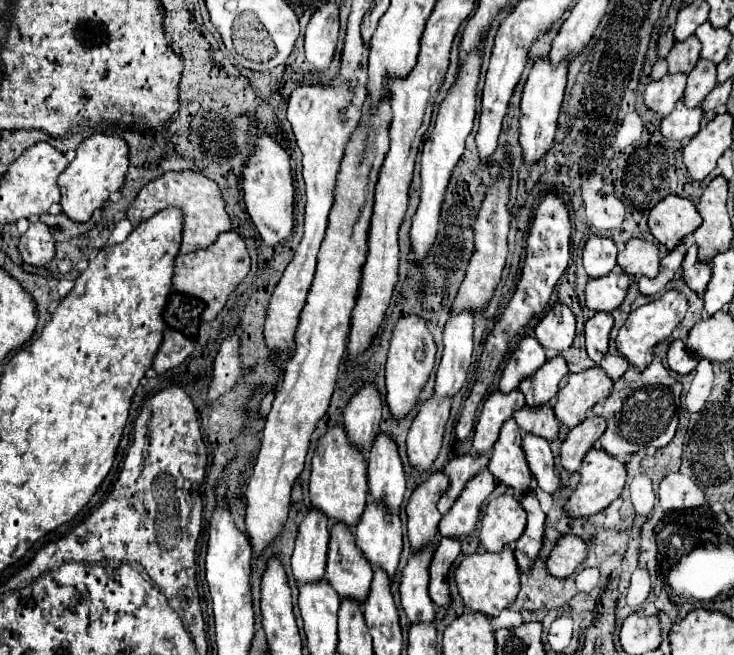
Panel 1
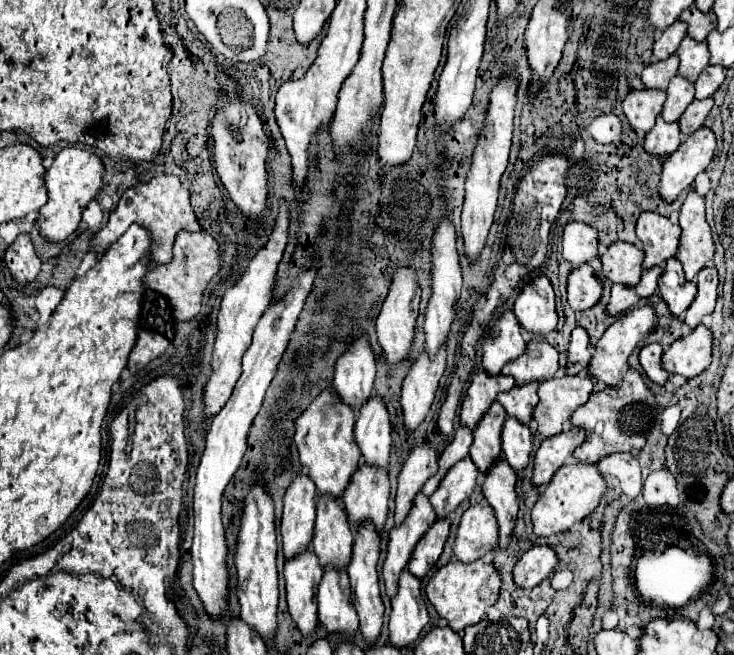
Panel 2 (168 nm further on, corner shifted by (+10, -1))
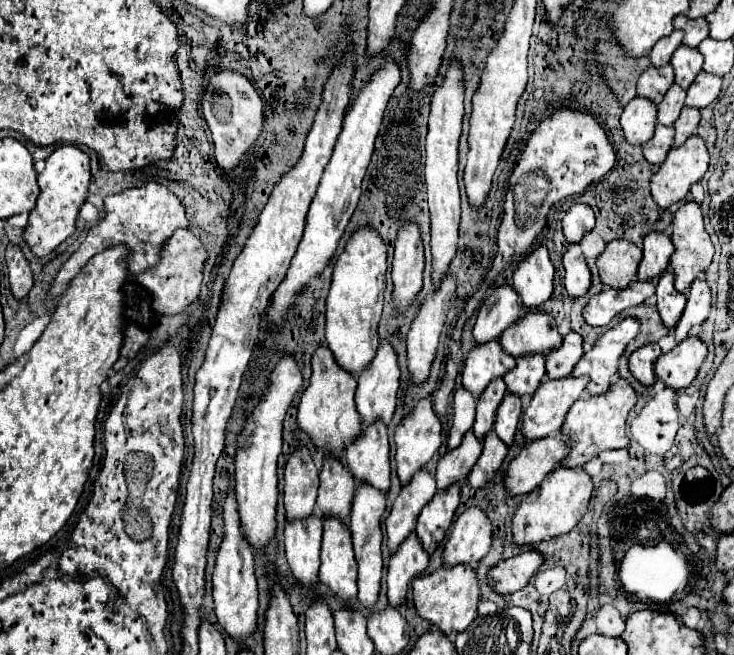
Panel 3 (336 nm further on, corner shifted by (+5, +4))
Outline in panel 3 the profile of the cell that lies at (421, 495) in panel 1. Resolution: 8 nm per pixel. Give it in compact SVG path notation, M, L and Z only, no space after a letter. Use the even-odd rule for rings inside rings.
M431 395L419 399L415 403L415 407L401 419L401 423L395 429L395 445L397 445L397 449L395 449L397 475L399 475L401 485L405 485L405 483L409 483L409 479L413 477L413 473L417 473L419 469L423 469L427 465L427 461L441 447L441 421L433 413Z

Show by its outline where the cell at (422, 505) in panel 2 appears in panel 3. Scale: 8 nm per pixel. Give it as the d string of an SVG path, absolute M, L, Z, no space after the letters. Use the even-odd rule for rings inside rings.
M427 469L417 471L411 477L411 483L401 487L401 493L393 501L391 513L385 519L385 529L387 529L391 551L395 551L399 547L399 543L411 531L415 531L417 517L419 517L421 509L427 505L427 501L435 495L435 491L437 491L435 479L429 475Z

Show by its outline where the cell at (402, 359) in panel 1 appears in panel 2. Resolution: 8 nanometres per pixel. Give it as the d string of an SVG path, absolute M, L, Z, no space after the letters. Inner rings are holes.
M402 268L394 274L390 292L384 300L382 312L376 320L376 332L378 332L378 342L384 350L384 358L386 362L394 368L400 362L404 362L412 350L412 342L414 342L414 326L416 326L416 318L418 318L418 302L420 302L420 288L414 276L412 268Z

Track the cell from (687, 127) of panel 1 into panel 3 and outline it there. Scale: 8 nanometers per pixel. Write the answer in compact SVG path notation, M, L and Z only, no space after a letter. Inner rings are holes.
M665 125L655 127L653 139L643 145L643 155L651 165L661 165L663 163L667 151L673 145L673 135L675 135L673 127L665 127Z

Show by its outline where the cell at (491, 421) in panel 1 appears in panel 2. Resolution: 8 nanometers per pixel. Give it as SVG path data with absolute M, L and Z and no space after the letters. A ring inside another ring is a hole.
M482 370L476 372L462 402L460 424L466 424L466 428L474 430L478 426L478 420L482 420L482 416L486 414L486 408L496 402L496 396L500 392L508 392L510 388L514 388L514 384L516 382L510 376L486 376L486 372Z

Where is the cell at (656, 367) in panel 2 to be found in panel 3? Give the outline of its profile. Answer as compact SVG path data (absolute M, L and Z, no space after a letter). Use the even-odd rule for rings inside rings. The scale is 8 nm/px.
M649 343L639 347L637 351L631 353L629 357L629 371L631 375L645 387L651 387L657 379L653 373L653 363L657 361L657 357L661 355L661 349L657 343Z

